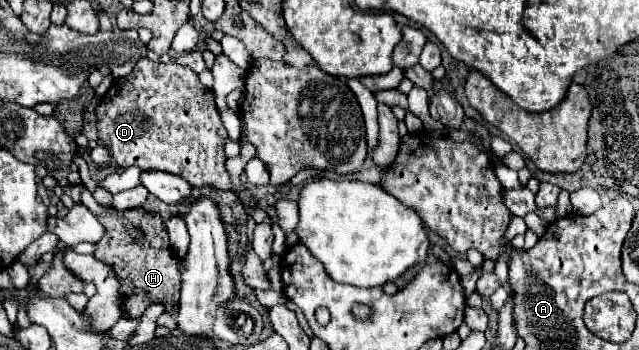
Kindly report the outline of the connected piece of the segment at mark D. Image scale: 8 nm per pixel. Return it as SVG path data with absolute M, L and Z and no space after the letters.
M140 59L126 79L114 79L108 93L102 97L98 109L96 109L96 129L98 139L104 143L104 147L110 153L108 165L126 169L128 165L138 165L140 169L158 169L172 175L178 175L186 179L192 187L202 185L214 185L216 189L230 189L230 177L226 173L224 161L224 141L228 137L220 113L214 103L214 95L210 89L206 89L198 75L190 67L182 65L164 65L150 59Z

